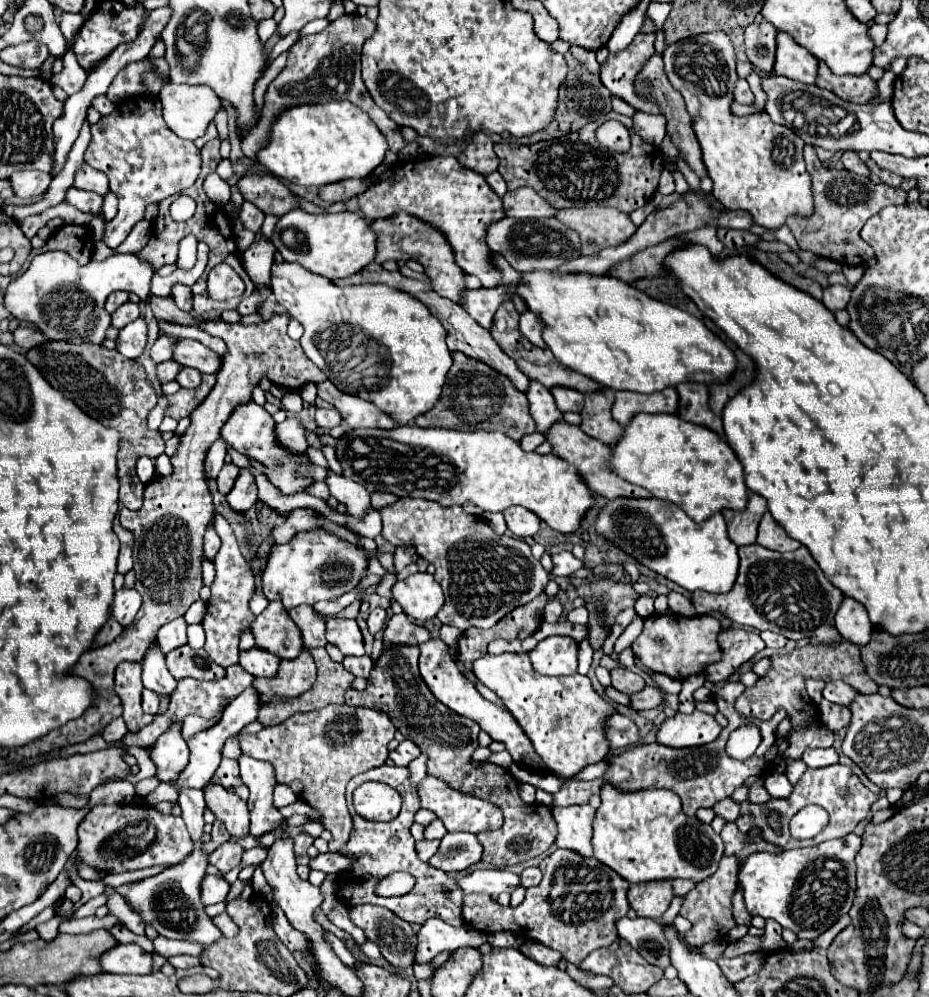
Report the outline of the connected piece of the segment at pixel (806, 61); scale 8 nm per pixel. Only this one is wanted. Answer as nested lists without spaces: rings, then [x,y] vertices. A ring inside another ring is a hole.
[[[778,33],[778,49],[776,49],[776,63],[774,71],[782,77],[800,81],[800,83],[816,83],[818,75],[818,59],[806,53],[806,49],[798,47],[788,33]]]

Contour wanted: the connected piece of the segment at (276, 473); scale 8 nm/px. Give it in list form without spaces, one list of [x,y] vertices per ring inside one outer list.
[[[250,401],[250,405],[242,405],[238,407],[230,419],[226,421],[226,425],[222,427],[222,439],[238,453],[246,455],[252,461],[258,461],[264,465],[264,475],[268,477],[268,481],[278,487],[282,491],[282,495],[294,495],[294,493],[304,493],[314,479],[312,477],[302,477],[298,475],[298,467],[300,465],[310,465],[310,459],[306,457],[306,453],[292,453],[288,449],[284,449],[276,437],[276,423],[272,419],[272,415],[256,405],[254,401]]]

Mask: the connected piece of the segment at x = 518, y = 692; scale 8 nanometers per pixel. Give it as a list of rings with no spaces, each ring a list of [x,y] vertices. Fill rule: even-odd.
[[[526,653],[514,655],[484,655],[472,663],[472,673],[490,687],[506,705],[530,737],[536,753],[546,767],[560,777],[572,777],[586,765],[600,763],[610,753],[610,743],[604,733],[606,719],[616,709],[606,703],[592,687],[590,679],[580,673],[564,677],[546,677],[534,671]]]

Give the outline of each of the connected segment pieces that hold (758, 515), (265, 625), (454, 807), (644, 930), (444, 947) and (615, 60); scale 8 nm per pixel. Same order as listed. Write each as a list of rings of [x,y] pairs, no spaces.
[[[750,493],[748,499],[748,507],[742,513],[732,513],[732,511],[724,511],[724,519],[728,525],[728,537],[734,545],[742,547],[742,545],[752,545],[756,543],[756,533],[758,533],[758,523],[762,519],[762,515],[766,513],[766,499]]]
[[[274,601],[252,623],[256,647],[280,659],[296,659],[302,651],[302,635],[282,603]]]
[[[424,777],[418,785],[418,795],[420,795],[420,803],[422,809],[434,811],[438,819],[442,819],[442,823],[446,825],[448,831],[468,831],[468,833],[482,833],[482,831],[490,831],[490,829],[500,829],[502,827],[502,811],[482,799],[458,793],[456,789],[450,789],[444,781],[438,781],[436,777]]]
[[[620,919],[618,935],[628,941],[648,963],[666,969],[670,965],[670,943],[664,937],[660,921],[650,919]]]
[[[430,919],[418,931],[418,953],[416,963],[428,963],[442,951],[456,951],[458,947],[474,945],[480,947],[488,941],[488,935],[478,933],[478,929],[470,927],[450,927],[440,919]]]
[[[638,33],[624,51],[610,53],[606,57],[606,63],[600,65],[600,81],[614,97],[624,99],[636,111],[658,115],[660,107],[652,101],[642,99],[634,89],[636,75],[654,55],[654,39],[654,33]]]

